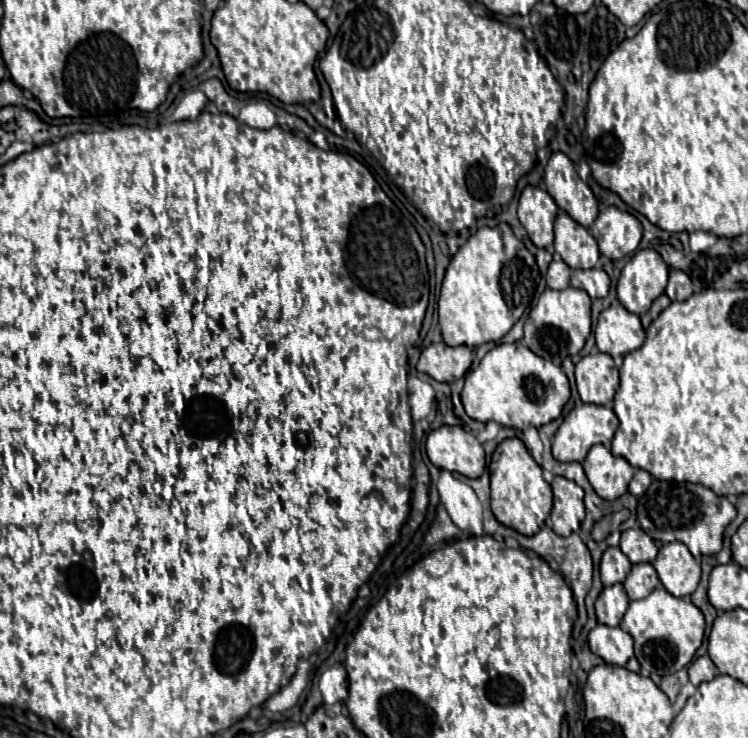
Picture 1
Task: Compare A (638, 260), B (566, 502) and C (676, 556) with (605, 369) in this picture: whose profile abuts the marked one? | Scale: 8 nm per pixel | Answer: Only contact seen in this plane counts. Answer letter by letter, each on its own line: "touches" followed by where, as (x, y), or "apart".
A: apart
B: apart
C: apart

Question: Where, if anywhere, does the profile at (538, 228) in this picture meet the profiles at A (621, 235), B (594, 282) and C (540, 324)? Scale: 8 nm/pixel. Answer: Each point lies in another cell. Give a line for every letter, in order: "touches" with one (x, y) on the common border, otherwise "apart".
A: apart
B: apart
C: apart

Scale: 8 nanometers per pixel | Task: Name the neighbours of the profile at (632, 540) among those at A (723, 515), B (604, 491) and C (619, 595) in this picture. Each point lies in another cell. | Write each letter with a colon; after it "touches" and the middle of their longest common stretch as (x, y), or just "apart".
A: touches (648, 534)
B: apart
C: apart

